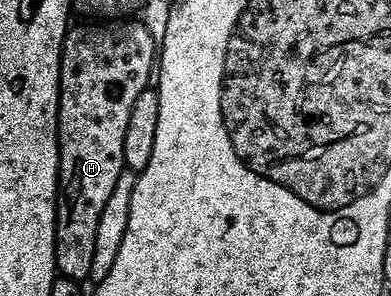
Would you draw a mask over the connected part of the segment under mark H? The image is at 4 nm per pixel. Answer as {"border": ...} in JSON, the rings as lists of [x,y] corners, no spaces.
{"border":[[[95,20],[92,23],[92,26],[72,25],[68,29],[59,61],[59,197],[55,200],[55,268],[62,277],[76,280],[91,277],[97,224],[125,168],[125,128],[129,128],[129,112],[133,112],[137,96],[148,89],[150,74],[157,62],[157,43],[141,20]]]}

